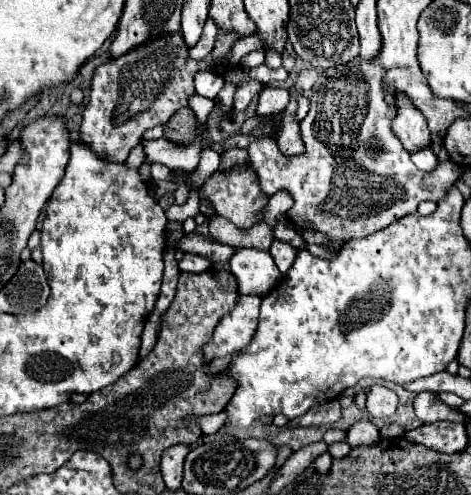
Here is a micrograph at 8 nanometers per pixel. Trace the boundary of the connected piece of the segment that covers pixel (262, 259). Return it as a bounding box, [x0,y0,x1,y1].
[228,248,282,296]

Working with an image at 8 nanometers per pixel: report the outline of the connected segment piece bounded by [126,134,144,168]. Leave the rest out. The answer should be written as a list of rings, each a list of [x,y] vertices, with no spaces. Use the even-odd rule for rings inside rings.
[[[144,134],[142,136],[141,142],[133,148],[130,153],[128,158],[126,159],[126,163],[129,166],[139,168],[143,162],[144,162],[144,153],[142,153],[142,142],[144,141]]]

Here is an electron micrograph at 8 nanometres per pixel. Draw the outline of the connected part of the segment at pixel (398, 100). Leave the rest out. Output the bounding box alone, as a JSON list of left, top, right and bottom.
[392,94,430,152]

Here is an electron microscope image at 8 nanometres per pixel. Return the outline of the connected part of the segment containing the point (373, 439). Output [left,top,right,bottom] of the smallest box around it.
[348,420,382,448]

